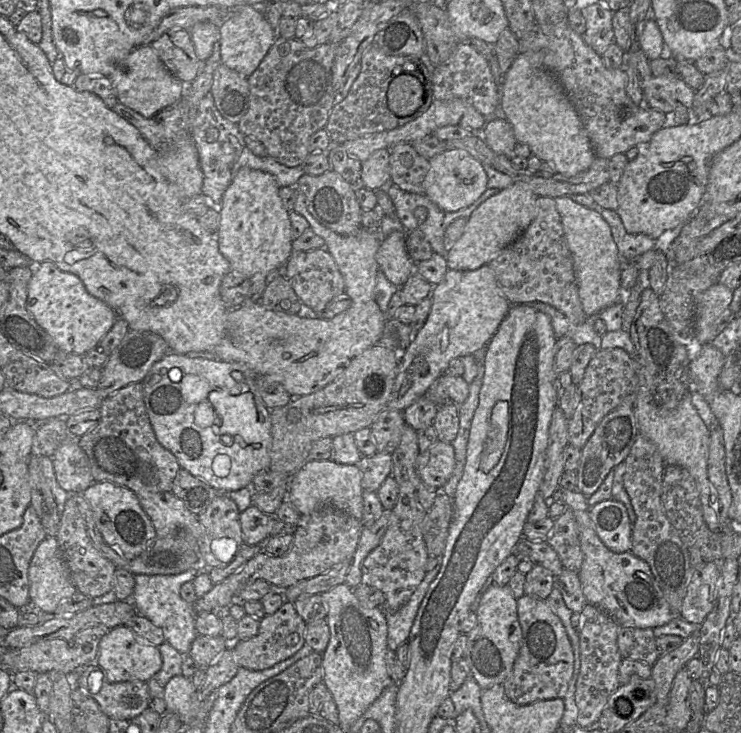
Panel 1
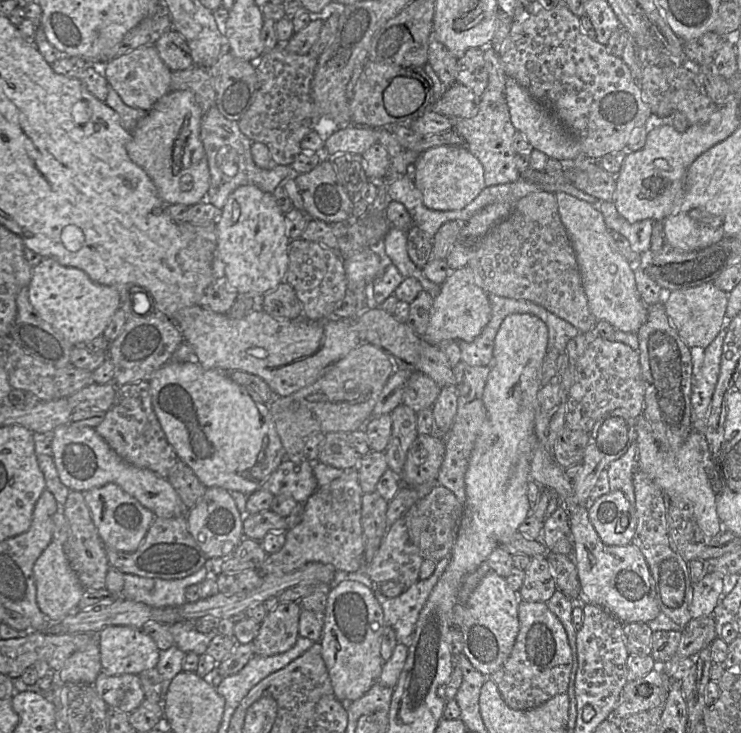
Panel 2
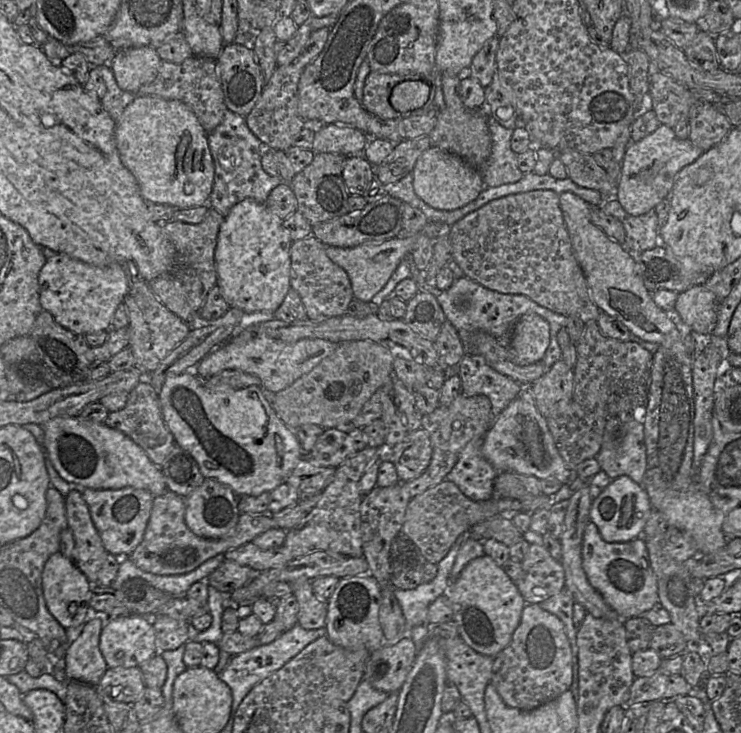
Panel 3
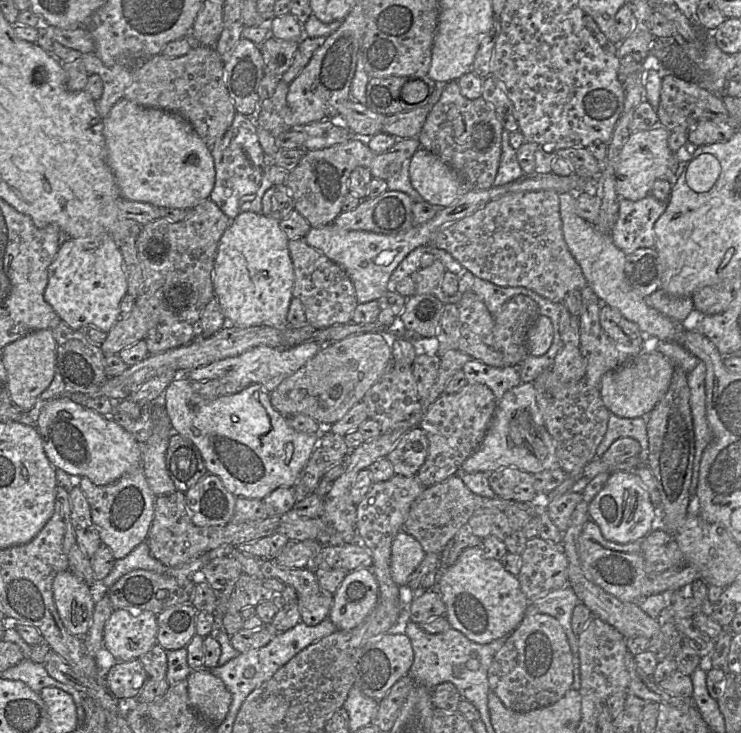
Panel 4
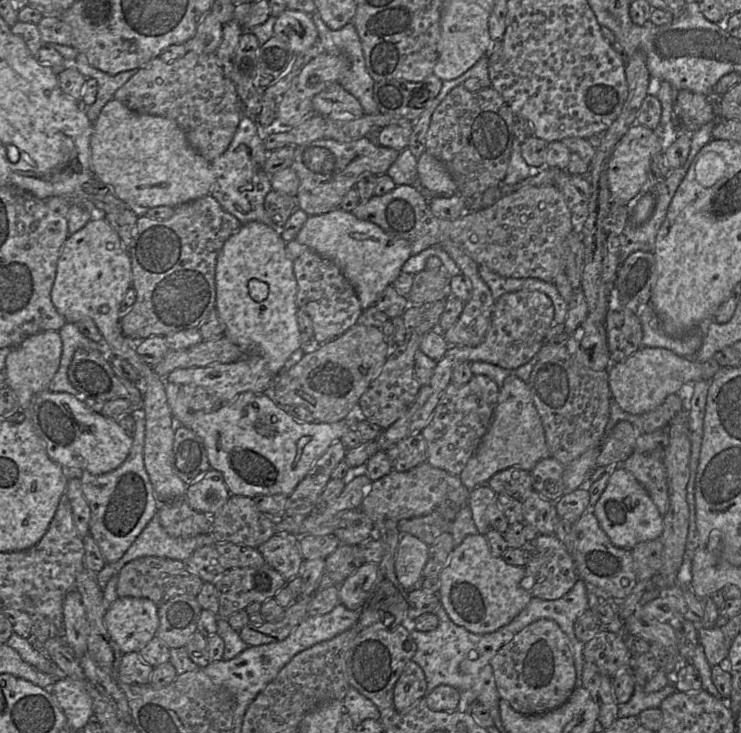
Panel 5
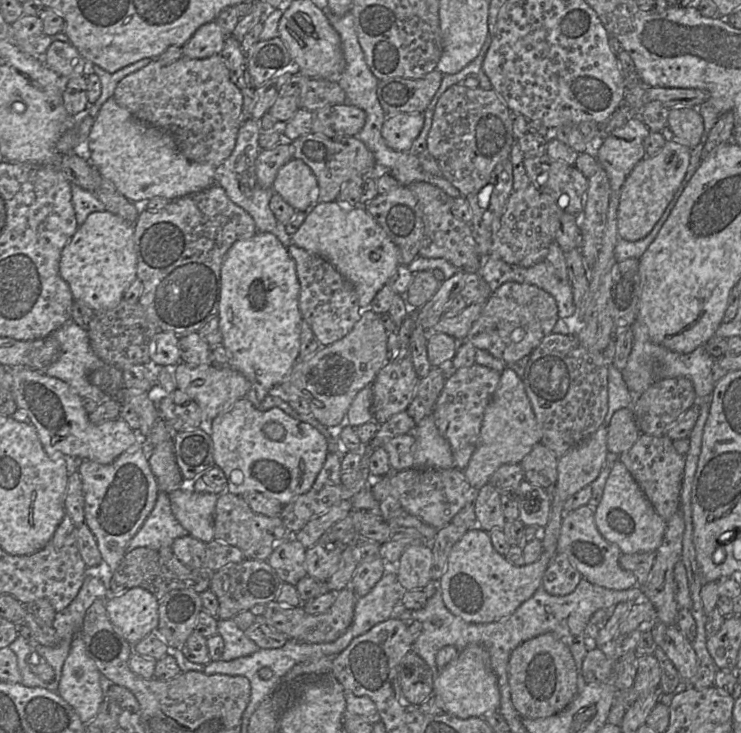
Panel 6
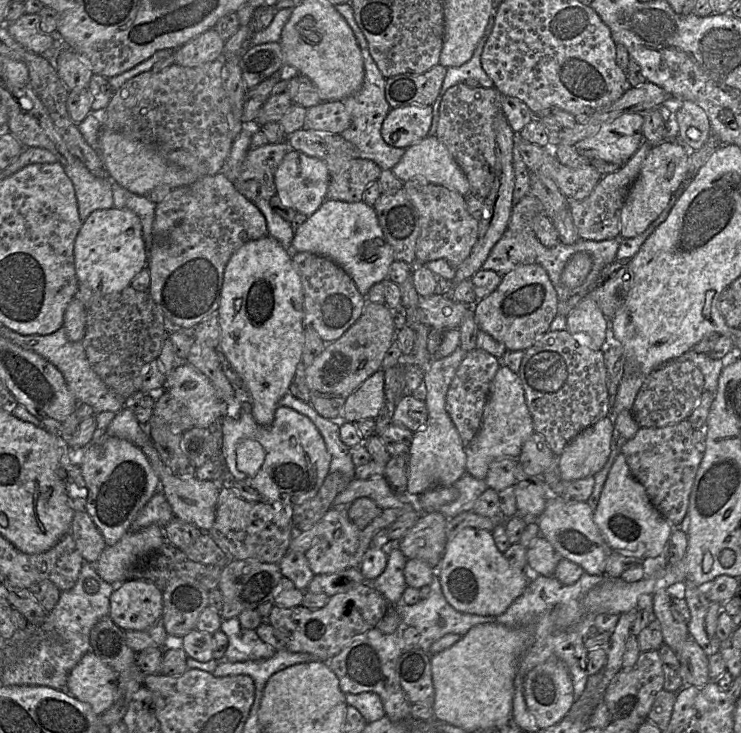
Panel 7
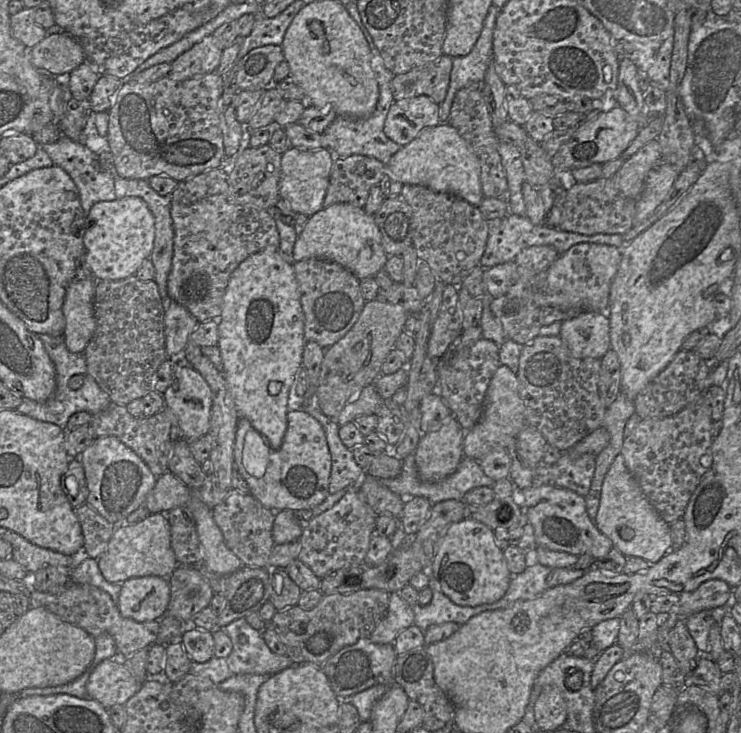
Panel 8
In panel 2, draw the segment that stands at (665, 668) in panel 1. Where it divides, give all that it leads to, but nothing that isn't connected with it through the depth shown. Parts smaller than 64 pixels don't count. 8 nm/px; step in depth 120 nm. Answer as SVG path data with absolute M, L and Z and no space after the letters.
M713 615L692 619L682 631L678 649L669 661L677 662L685 657L695 657L704 647L718 637Z

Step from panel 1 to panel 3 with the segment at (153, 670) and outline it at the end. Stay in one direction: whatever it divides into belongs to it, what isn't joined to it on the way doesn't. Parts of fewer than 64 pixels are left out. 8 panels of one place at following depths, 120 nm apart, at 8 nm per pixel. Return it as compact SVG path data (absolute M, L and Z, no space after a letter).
M138 614L109 618L101 630L99 648L108 668L139 667L158 653L152 621Z

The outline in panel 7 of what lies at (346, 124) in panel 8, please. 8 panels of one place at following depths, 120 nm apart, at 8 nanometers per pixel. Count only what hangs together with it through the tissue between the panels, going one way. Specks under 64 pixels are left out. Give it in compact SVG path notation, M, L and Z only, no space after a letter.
M351 3L338 4L335 5L335 7L353 30L361 49L365 71L361 89L357 93L343 100L346 110L351 116L351 125L340 135L356 147L358 157L375 162L382 170L392 170L392 168L401 160L405 153L405 149L388 145L381 135L383 121L391 109L385 98L386 78L382 75L369 52L367 40L356 23Z

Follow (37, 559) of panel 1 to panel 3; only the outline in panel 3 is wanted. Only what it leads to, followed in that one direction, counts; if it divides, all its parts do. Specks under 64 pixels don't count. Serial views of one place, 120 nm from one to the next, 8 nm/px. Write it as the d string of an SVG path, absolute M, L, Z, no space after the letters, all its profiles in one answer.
M60 552L46 561L42 575L42 590L47 609L65 629L80 629L93 614L89 605L91 583L75 563Z

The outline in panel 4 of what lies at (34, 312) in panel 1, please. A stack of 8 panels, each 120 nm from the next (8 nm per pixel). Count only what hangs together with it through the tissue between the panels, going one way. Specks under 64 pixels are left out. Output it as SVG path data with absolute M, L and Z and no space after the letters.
M101 234L69 239L60 246L48 268L44 300L71 329L94 326L108 333L120 318L120 303L127 288L120 248L110 235Z

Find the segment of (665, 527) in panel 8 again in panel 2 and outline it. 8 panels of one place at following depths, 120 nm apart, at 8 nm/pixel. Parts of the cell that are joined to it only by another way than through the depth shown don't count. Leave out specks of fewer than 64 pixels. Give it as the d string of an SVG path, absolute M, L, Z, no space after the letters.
M611 491L601 496L589 505L588 511L589 520L605 545L625 546L632 542L636 531L636 507L631 507L622 491Z

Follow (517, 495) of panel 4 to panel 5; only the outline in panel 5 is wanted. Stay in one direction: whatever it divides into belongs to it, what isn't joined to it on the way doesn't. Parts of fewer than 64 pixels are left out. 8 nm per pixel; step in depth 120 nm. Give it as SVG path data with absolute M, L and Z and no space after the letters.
M509 467L494 474L488 485L499 494L507 494L523 503L534 490L529 471L518 467Z

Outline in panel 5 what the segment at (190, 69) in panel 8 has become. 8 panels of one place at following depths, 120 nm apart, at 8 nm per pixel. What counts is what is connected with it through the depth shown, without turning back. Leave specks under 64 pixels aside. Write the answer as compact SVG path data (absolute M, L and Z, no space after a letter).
M212 11L208 12L192 38L184 45L187 51L198 53L215 53L222 41L223 24L216 18Z

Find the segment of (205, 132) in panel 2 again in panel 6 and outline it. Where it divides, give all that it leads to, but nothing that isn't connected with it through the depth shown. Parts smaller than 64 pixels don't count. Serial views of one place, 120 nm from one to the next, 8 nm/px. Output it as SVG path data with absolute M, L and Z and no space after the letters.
M250 118L241 125L231 155L216 168L216 183L225 190L232 202L250 214L255 222L257 232L272 233L288 248L292 244L291 236L286 232L285 226L276 219L269 207L274 191L272 188L262 188L256 178L256 159L261 151L259 146L260 134L259 120Z

